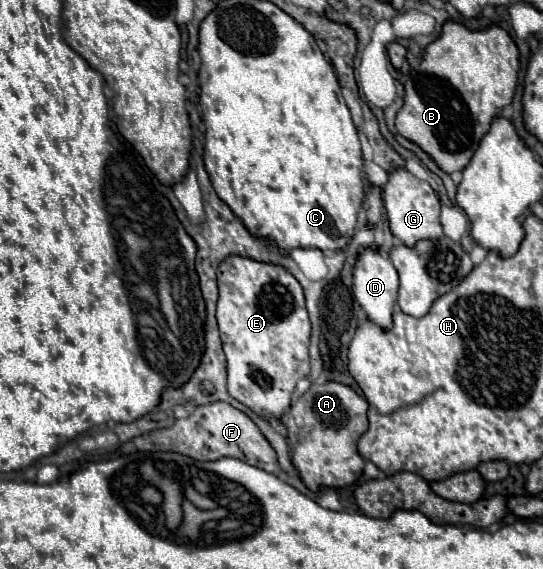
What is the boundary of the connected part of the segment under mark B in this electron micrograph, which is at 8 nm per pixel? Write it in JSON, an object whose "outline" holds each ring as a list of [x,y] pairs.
{"outline":[[[448,20],[442,28],[440,38],[426,48],[416,72],[412,72],[406,80],[406,96],[404,106],[396,116],[396,130],[400,136],[420,146],[442,172],[460,172],[472,160],[480,140],[490,130],[492,120],[498,118],[502,110],[512,102],[516,82],[518,48],[504,28],[492,26],[486,32],[470,32],[466,26]]]}

